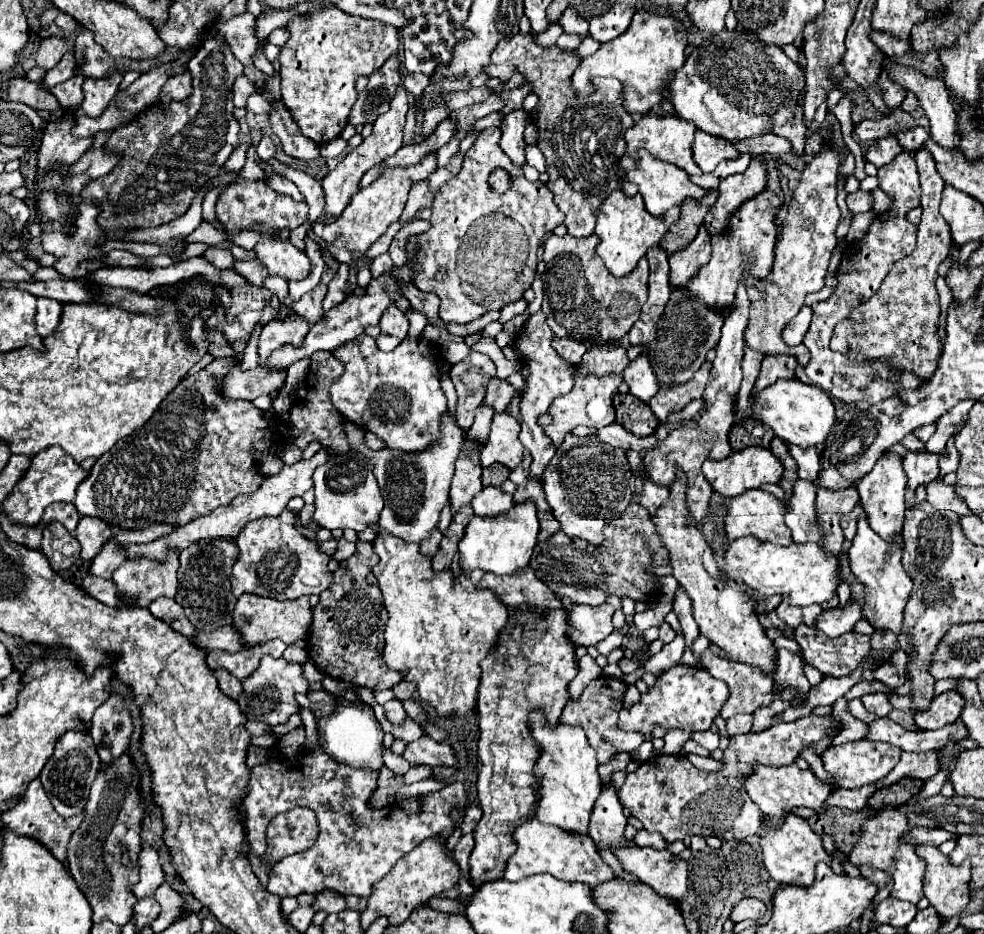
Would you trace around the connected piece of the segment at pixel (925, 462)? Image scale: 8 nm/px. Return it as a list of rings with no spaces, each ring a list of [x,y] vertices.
[[[906,453],[904,457],[904,473],[908,477],[908,489],[916,489],[934,481],[940,473],[938,469],[940,455],[934,453]]]

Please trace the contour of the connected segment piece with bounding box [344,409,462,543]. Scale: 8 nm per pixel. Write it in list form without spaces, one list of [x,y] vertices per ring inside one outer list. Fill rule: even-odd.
[[[444,411],[442,413],[442,439],[430,447],[430,451],[394,451],[394,449],[380,449],[372,451],[364,445],[362,429],[344,419],[346,437],[352,449],[364,453],[370,463],[374,463],[374,477],[380,485],[382,497],[384,497],[384,509],[378,521],[378,527],[390,531],[394,537],[400,537],[404,541],[420,543],[424,541],[432,529],[438,525],[438,517],[442,507],[448,501],[448,491],[454,475],[454,463],[458,459],[458,451],[462,447],[462,429],[456,421],[456,411]]]

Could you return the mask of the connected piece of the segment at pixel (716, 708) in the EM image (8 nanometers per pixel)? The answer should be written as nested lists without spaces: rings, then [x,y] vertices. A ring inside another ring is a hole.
[[[674,665],[668,671],[664,671],[654,687],[648,689],[640,697],[640,701],[632,707],[624,707],[620,711],[618,727],[624,731],[638,731],[646,735],[648,741],[652,741],[652,729],[656,725],[664,729],[684,729],[684,731],[708,731],[714,723],[716,715],[720,713],[722,705],[726,703],[730,691],[726,683],[714,679],[710,673],[702,671],[700,667],[688,667],[688,665]]]

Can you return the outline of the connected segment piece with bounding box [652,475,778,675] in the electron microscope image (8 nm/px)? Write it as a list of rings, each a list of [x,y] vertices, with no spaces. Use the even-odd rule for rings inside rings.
[[[678,475],[678,481],[674,481],[668,489],[670,497],[656,511],[652,523],[660,535],[662,545],[668,549],[672,577],[692,601],[692,615],[698,623],[700,635],[704,635],[712,645],[720,647],[730,661],[758,667],[762,673],[772,675],[776,671],[778,649],[758,623],[758,613],[752,597],[748,597],[738,583],[722,579],[722,571],[718,569],[714,553],[708,547],[702,531],[690,523],[690,513],[686,507],[686,481],[682,481],[682,475]]]

